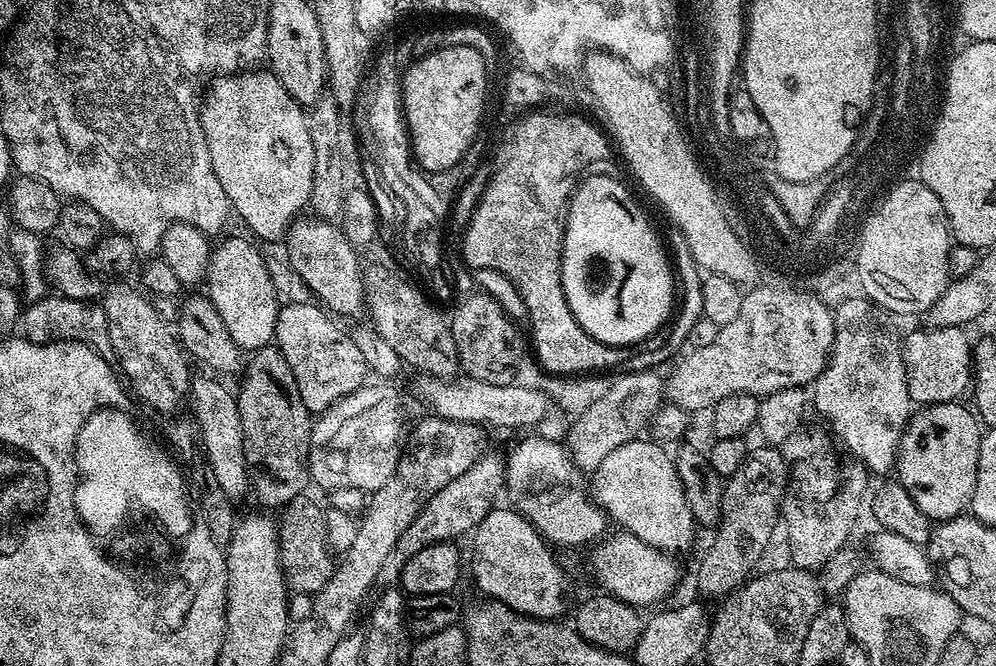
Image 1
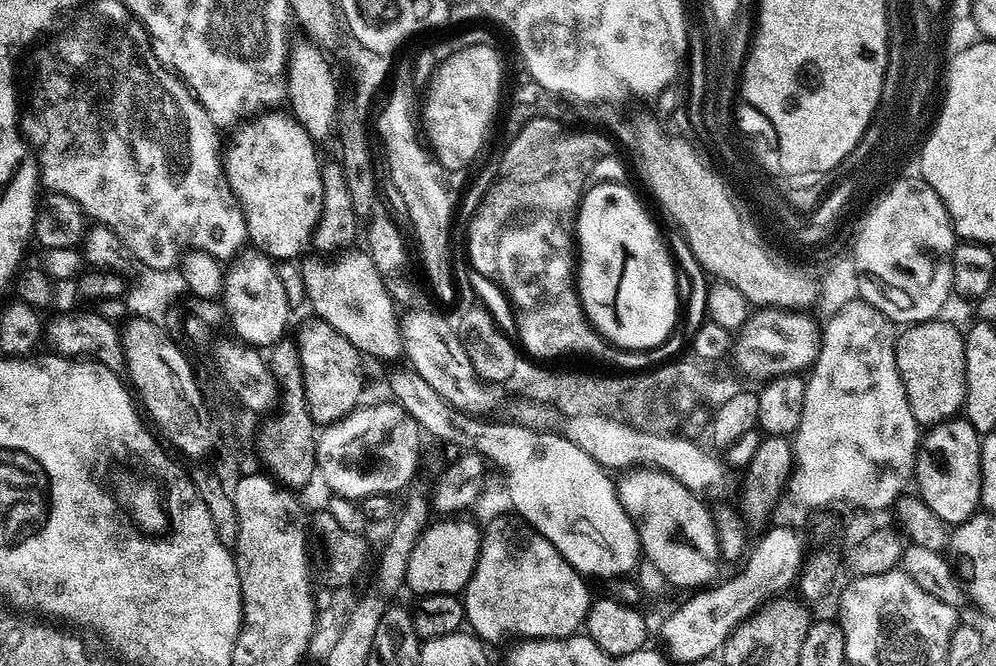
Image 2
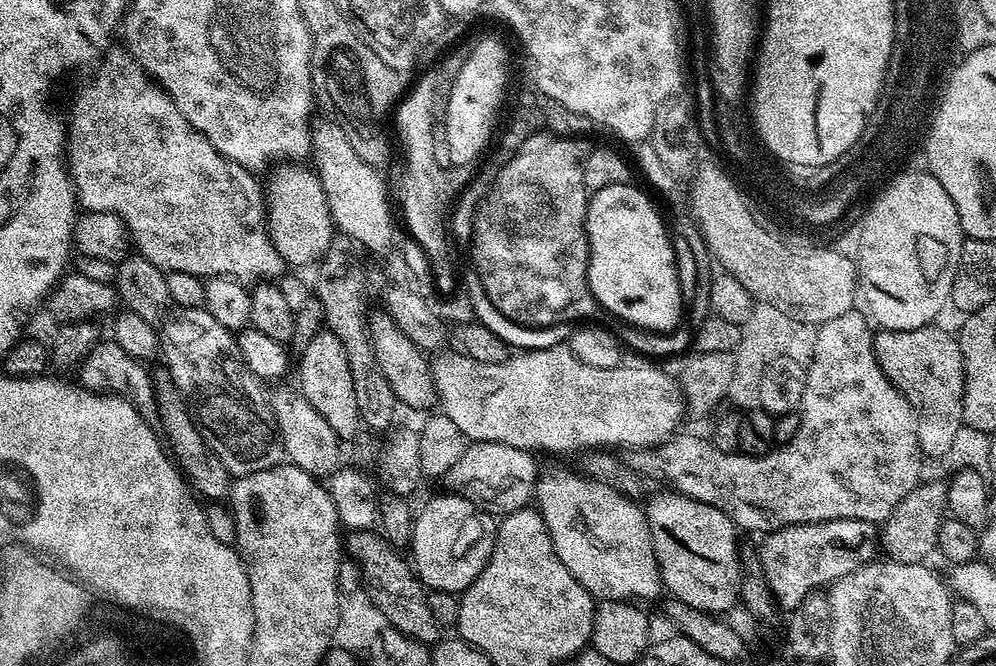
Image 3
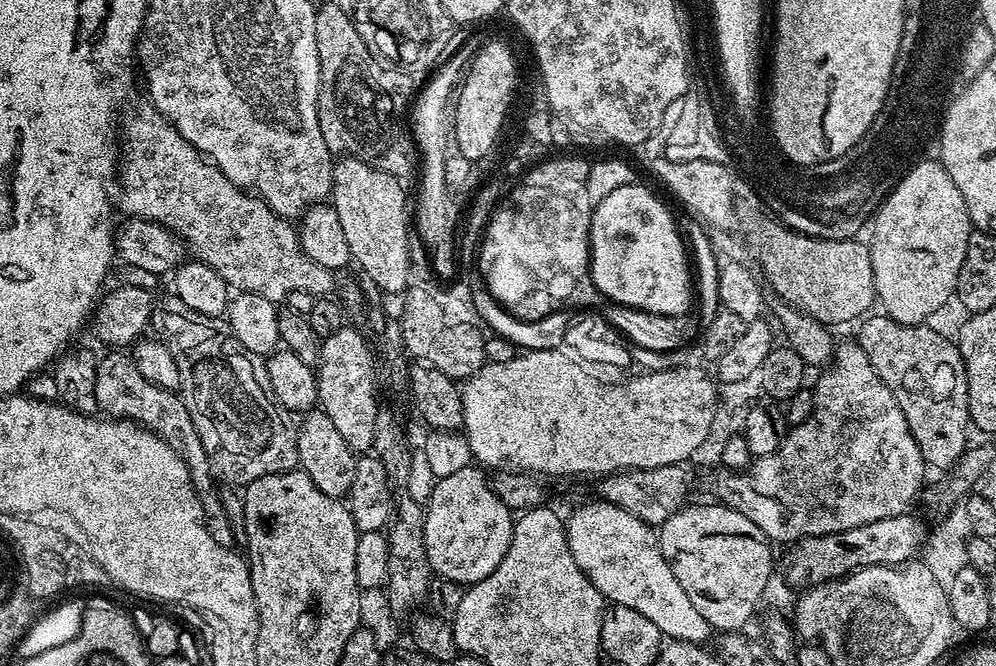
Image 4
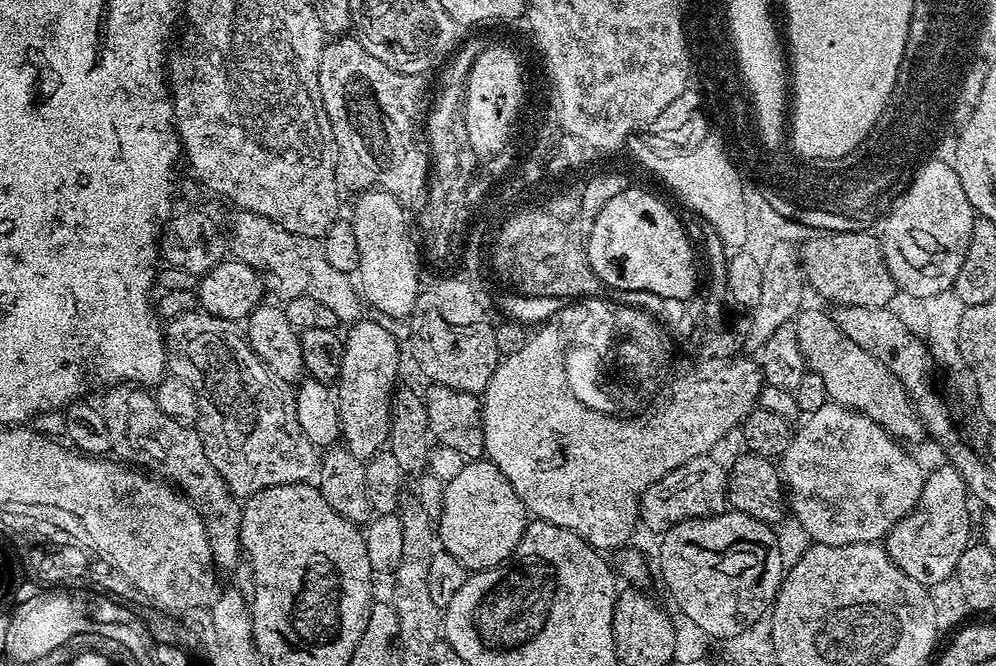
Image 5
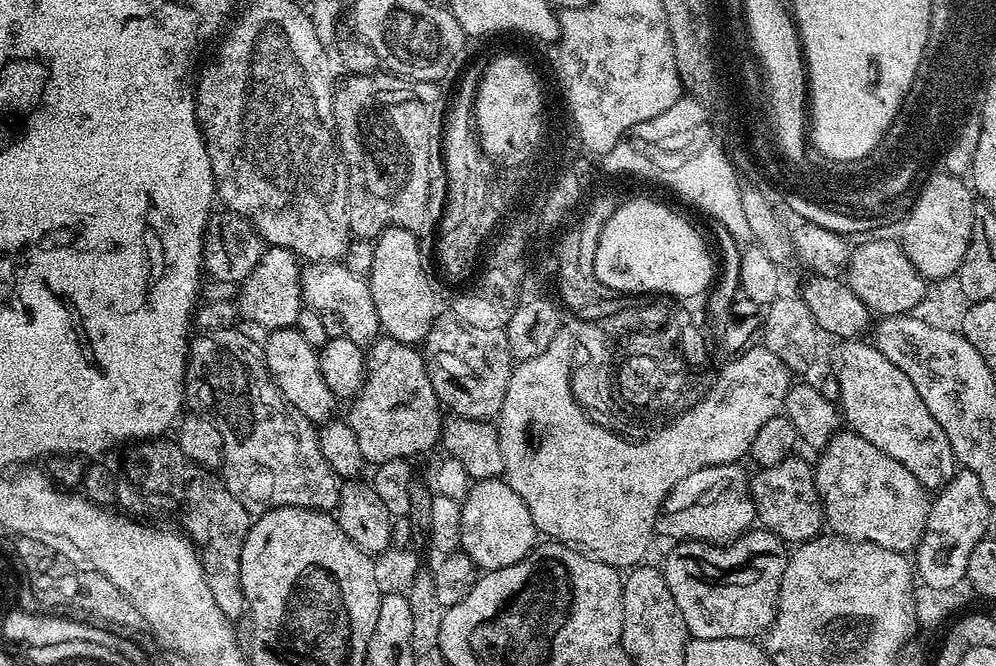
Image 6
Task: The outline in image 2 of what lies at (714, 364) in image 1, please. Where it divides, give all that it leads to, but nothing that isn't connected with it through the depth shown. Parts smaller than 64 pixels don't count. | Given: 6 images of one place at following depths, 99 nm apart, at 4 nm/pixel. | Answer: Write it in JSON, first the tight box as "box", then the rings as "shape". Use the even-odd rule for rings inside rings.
{"box":[738,308,821,374],"shape":[[[765,308],[757,311],[749,319],[748,323],[742,329],[742,335],[739,337],[738,344],[743,352],[746,353],[751,359],[748,361],[749,373],[756,374],[756,372],[768,372],[764,374],[783,374],[785,372],[799,373],[801,370],[807,369],[814,361],[820,349],[820,333],[821,329],[818,324],[808,317],[800,310],[781,310],[778,308]]]}

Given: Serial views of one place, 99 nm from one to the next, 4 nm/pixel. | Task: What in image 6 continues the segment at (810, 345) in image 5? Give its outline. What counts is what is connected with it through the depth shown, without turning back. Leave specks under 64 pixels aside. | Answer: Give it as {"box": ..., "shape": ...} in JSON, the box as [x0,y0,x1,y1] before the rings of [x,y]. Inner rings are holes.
{"box":[835,342,958,490],"shape":[[[848,342],[840,352],[840,368],[835,369],[840,387],[838,407],[842,420],[870,446],[878,446],[882,454],[890,454],[894,462],[902,462],[922,487],[939,490],[952,480],[958,463],[950,442],[933,414],[927,410],[913,383],[894,363],[887,360],[872,342]]]}

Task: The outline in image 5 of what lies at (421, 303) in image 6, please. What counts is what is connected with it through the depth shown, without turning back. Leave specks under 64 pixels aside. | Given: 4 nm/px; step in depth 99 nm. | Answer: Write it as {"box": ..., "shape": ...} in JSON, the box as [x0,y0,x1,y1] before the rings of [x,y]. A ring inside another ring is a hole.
{"box":[350,190,422,321],"shape":[[[365,190],[355,197],[350,223],[358,242],[358,288],[368,300],[386,316],[403,321],[412,309],[412,299],[422,291],[420,284],[420,256],[414,228],[408,225],[409,209],[390,194],[379,190]],[[412,232],[413,236],[412,237]],[[416,239],[416,240],[415,240]],[[416,248],[417,252],[416,253]],[[420,255],[420,256],[419,256]],[[360,276],[360,280],[359,280]]]}

